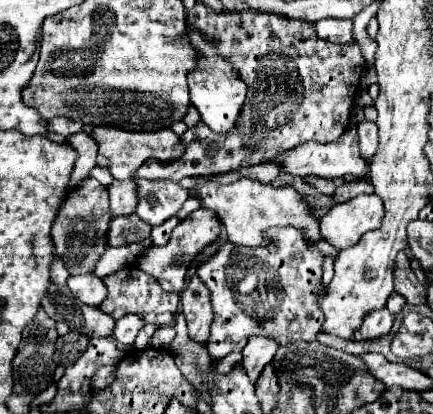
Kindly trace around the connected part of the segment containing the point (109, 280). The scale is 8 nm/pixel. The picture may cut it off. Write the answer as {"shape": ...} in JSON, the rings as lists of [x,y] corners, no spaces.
{"shape":[[[127,267],[123,271],[117,271],[113,275],[103,277],[109,295],[105,301],[99,305],[101,311],[111,315],[113,319],[121,319],[125,315],[139,315],[145,323],[155,323],[155,325],[171,325],[177,317],[179,309],[179,293],[167,293],[161,289],[161,285],[155,279],[149,279],[143,271],[137,271],[137,267]]]}

